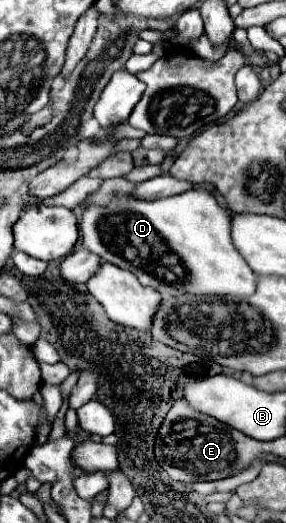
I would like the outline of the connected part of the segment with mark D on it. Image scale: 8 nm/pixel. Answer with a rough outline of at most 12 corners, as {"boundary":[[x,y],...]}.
{"boundary":[[202,189],[86,205],[82,245],[162,297],[256,275]]}

